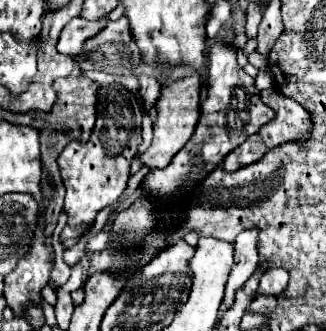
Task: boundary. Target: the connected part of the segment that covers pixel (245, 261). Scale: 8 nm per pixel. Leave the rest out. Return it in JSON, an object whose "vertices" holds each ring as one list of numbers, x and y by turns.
{"vertices":[[248,228,248,230,240,232,240,236,236,236,234,266,232,266,230,278,226,282,226,294,224,294,220,312,230,308,232,300,234,300,234,292,248,280,248,276,252,276,252,272,258,266,258,244,256,244,258,234,260,234,260,228]]}

